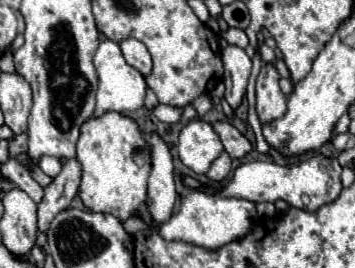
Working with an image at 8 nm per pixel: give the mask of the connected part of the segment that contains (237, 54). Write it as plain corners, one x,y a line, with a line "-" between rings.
239,46
223,48
223,64
225,64
225,100
231,108
237,108
245,96
245,88
251,74
251,58

